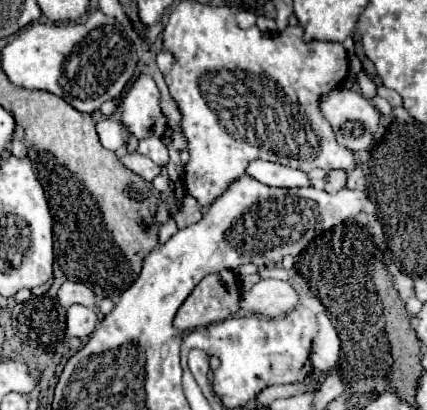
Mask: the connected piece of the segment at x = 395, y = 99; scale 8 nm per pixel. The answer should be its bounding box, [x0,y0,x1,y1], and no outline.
[377,85,403,107]

